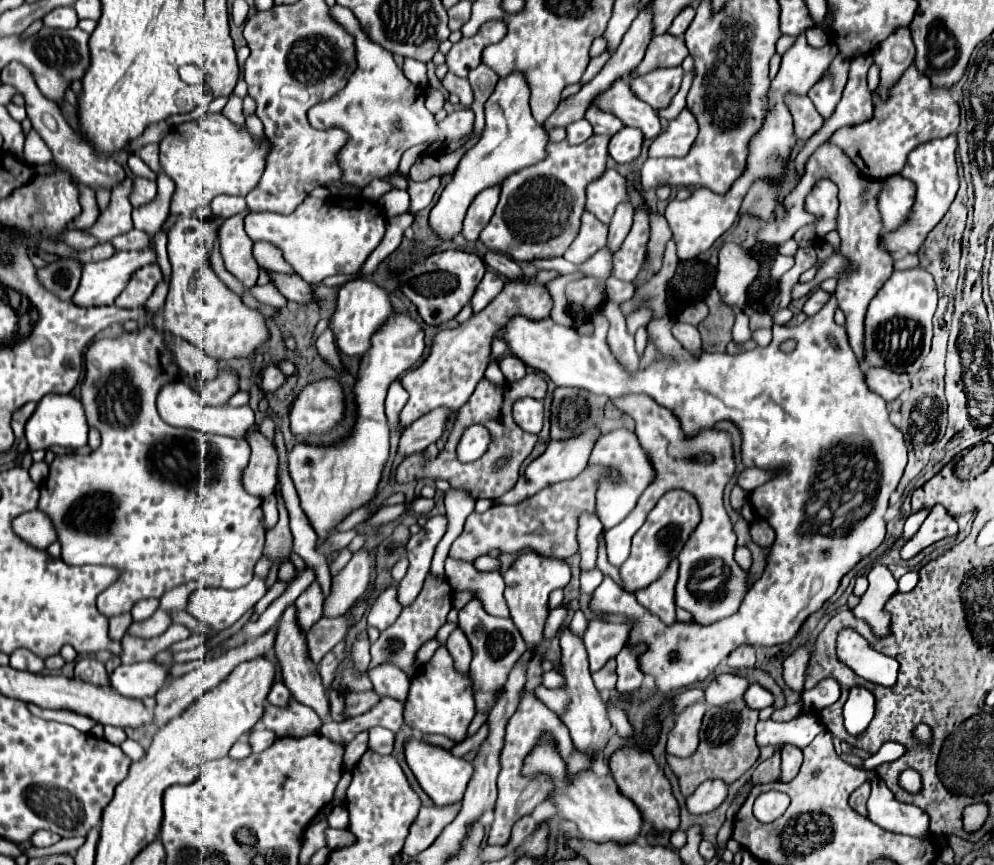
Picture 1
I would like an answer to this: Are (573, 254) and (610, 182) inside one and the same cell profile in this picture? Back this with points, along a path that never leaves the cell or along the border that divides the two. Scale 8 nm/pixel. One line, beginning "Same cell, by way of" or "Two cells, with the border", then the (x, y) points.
Two cells, with the border (585, 211), (591, 212), (591, 215), (594, 215), (595, 219), (598, 219), (600, 222), (609, 225)

